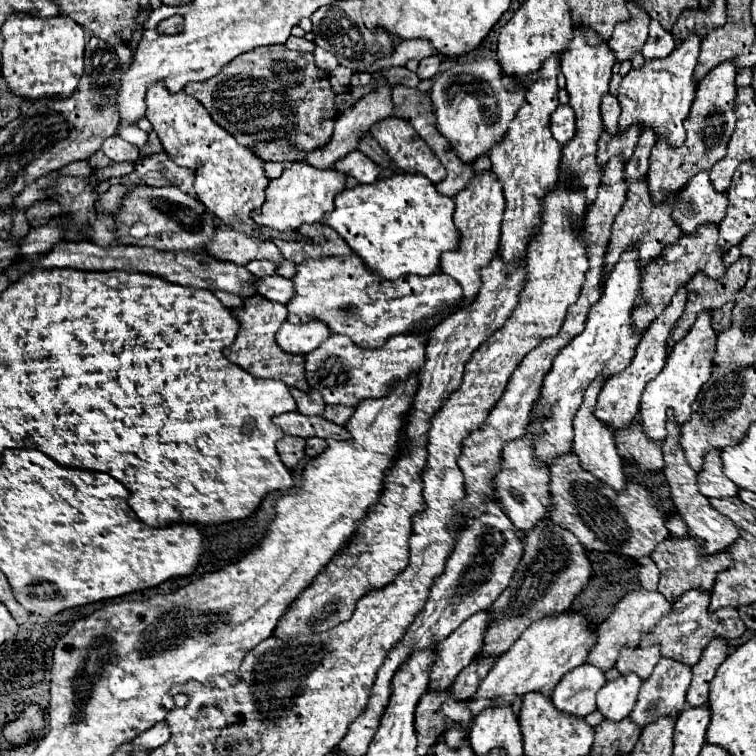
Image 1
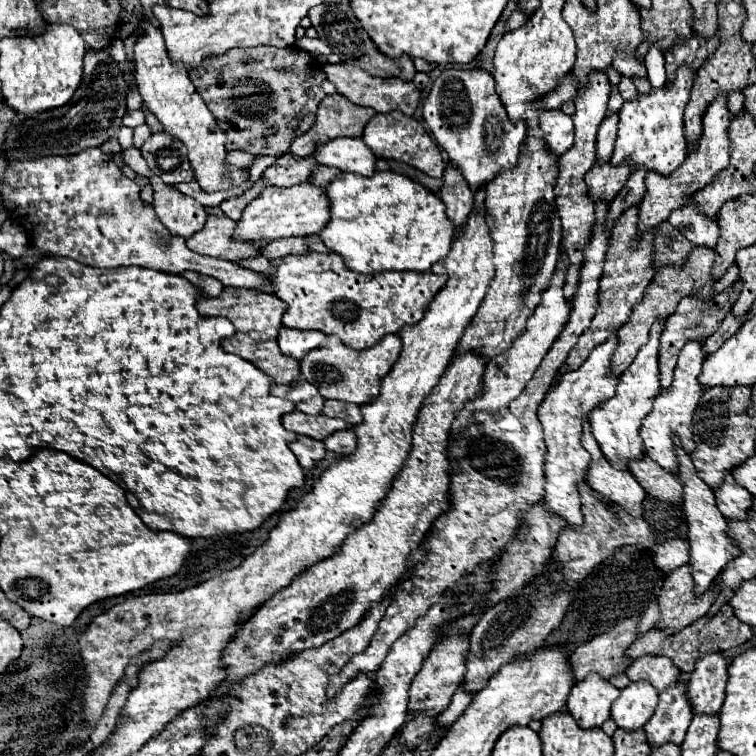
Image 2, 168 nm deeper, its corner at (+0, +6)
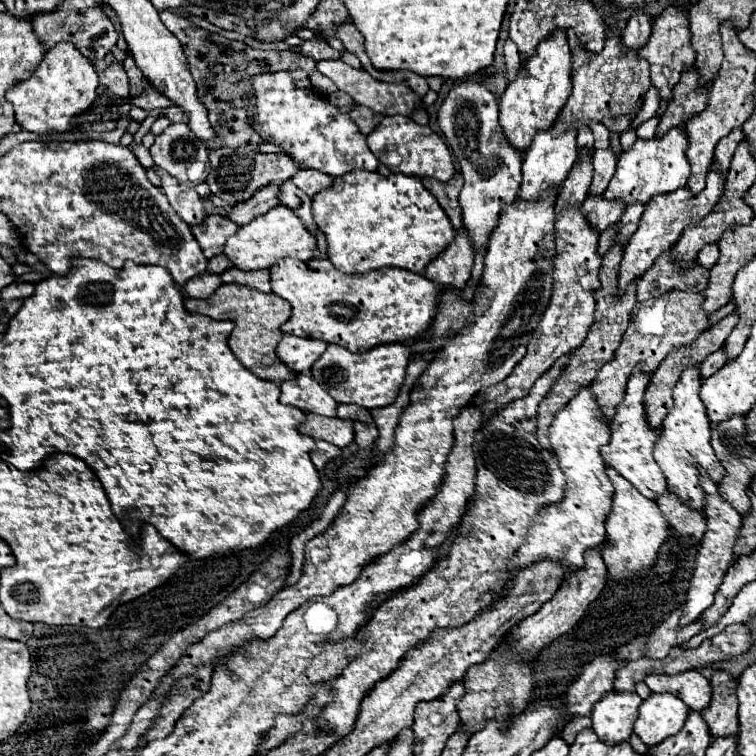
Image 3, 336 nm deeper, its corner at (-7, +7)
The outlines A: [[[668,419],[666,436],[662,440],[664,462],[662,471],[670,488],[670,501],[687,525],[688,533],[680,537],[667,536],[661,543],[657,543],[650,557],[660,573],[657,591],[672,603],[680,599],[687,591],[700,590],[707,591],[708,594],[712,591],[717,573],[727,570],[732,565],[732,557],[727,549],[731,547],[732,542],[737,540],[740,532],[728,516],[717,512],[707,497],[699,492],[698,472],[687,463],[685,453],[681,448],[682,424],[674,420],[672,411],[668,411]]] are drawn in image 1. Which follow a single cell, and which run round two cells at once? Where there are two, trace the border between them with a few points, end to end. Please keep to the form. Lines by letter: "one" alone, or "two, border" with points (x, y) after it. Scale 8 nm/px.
A: two, border (688, 533), (707, 554), (726, 550)

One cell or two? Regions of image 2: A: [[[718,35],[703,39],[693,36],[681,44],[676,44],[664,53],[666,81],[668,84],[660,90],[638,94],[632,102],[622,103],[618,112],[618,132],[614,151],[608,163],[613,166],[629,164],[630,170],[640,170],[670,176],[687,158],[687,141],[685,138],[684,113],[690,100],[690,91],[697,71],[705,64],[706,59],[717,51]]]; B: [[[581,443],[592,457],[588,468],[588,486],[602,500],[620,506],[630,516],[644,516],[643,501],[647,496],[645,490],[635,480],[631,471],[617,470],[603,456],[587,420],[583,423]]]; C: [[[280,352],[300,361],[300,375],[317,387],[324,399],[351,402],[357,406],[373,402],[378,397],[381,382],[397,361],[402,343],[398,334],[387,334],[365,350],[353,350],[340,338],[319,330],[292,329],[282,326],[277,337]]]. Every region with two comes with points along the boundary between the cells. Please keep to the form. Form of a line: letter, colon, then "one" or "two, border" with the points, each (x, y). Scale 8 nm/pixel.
A: two, border (695, 75), (688, 65), (681, 65), (674, 72), (673, 79), (668, 83)
B: one
C: two, border (326, 335), (313, 348), (300, 361)

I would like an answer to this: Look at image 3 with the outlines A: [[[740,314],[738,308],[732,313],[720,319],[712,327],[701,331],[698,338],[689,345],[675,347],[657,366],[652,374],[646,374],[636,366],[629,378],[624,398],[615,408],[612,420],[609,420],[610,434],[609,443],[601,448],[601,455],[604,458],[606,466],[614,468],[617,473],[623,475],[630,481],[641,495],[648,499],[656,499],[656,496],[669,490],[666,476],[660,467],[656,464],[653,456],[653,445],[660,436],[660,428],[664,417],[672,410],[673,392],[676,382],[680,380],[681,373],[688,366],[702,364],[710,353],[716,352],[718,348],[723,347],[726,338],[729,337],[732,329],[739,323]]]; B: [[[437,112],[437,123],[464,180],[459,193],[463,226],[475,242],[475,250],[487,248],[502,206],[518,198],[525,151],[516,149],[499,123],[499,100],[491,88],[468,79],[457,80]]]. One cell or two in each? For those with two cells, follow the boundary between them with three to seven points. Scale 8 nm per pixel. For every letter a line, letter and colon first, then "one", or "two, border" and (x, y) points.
A: two, border (651, 374), (643, 396), (643, 406), (647, 420), (659, 429)
B: one

